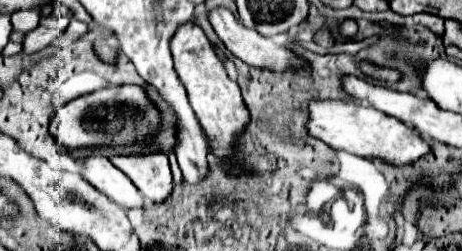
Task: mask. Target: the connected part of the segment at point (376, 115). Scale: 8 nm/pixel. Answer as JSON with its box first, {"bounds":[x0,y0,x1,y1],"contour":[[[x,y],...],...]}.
{"bounds":[307,101,431,167],"contour":[[[313,101],[309,105],[307,129],[313,137],[325,141],[333,149],[343,149],[367,159],[381,159],[393,167],[413,165],[431,153],[429,141],[419,135],[419,131],[359,101]]]}

